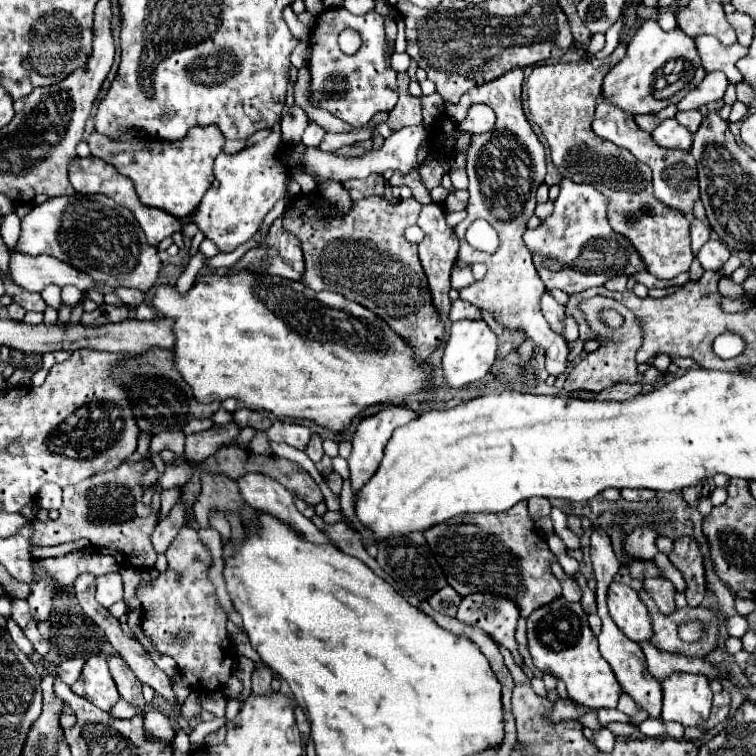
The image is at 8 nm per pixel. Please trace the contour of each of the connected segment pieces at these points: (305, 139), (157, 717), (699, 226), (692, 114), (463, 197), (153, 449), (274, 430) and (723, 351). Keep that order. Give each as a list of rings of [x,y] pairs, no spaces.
[[[312,123],[312,125],[304,131],[304,135],[302,135],[302,143],[304,143],[306,147],[316,147],[316,145],[322,141],[324,133],[326,133],[326,131],[324,131],[320,125]]]
[[[156,709],[146,711],[144,731],[146,731],[148,737],[156,737],[156,739],[162,739],[166,743],[170,743],[174,739],[174,729],[172,729],[170,719],[166,715],[162,715],[160,711],[156,711]]]
[[[692,221],[690,225],[690,239],[692,239],[692,253],[696,255],[698,249],[708,241],[708,235],[710,235],[710,229],[706,227],[706,223],[702,221]]]
[[[678,111],[676,113],[676,121],[682,127],[690,129],[690,133],[696,133],[698,131],[698,125],[702,123],[702,115],[698,111]]]
[[[454,190],[445,200],[448,211],[461,211],[467,207],[469,193],[467,190]]]
[[[164,431],[152,437],[150,441],[150,455],[156,455],[158,449],[172,449],[174,453],[182,453],[184,451],[184,433],[182,431]]]
[[[276,421],[266,429],[266,435],[272,441],[278,443],[288,443],[296,449],[304,449],[308,439],[310,439],[310,429],[300,423],[286,423],[286,421]]]
[[[724,333],[724,335],[718,335],[714,339],[714,353],[720,359],[734,359],[736,355],[742,353],[742,349],[744,349],[744,341],[740,335]]]

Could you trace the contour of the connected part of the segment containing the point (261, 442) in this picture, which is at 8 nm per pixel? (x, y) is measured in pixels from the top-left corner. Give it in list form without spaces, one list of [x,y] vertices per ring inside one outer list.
[[[258,433],[258,435],[252,439],[250,449],[252,449],[254,453],[270,453],[270,445],[268,445],[266,435],[264,435],[264,433]]]

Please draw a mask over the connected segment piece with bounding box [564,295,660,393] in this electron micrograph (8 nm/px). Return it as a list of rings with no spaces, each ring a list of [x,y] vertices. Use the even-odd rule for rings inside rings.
[[[600,295],[582,301],[578,307],[584,313],[592,333],[598,337],[600,347],[596,351],[588,353],[584,359],[580,359],[574,365],[574,369],[568,373],[568,377],[564,381],[564,391],[568,391],[568,393],[580,391],[580,389],[602,391],[602,389],[606,389],[614,383],[654,383],[656,379],[660,379],[660,371],[656,371],[656,369],[648,369],[646,373],[636,371],[636,359],[634,357],[636,357],[636,351],[642,345],[642,325],[638,325],[638,319],[634,317],[634,313],[630,313],[630,309],[626,309],[622,303],[618,303],[614,299],[606,299],[606,297],[600,297]],[[600,309],[616,309],[624,317],[624,325],[616,331],[602,325],[598,321],[598,311]]]

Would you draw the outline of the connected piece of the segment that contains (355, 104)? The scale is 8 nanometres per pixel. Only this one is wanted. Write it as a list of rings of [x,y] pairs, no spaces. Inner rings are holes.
[[[344,7],[326,9],[316,17],[316,27],[310,37],[310,59],[308,69],[312,75],[310,81],[310,103],[314,107],[326,109],[338,119],[350,123],[352,127],[364,127],[376,113],[394,109],[398,101],[398,85],[396,71],[386,67],[384,63],[384,23],[376,11],[368,11],[366,15],[352,15]],[[342,29],[356,29],[362,35],[362,47],[354,55],[346,55],[338,47],[338,33]]]

